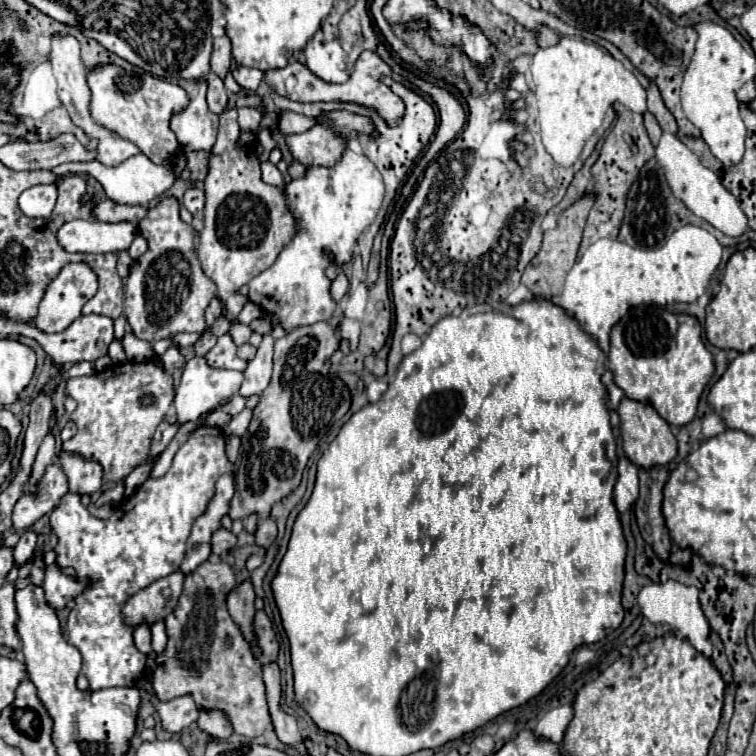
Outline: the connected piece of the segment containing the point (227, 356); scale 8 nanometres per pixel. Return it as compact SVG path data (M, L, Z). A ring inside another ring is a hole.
M225 333L219 337L217 345L205 355L207 363L213 367L221 367L221 369L247 369L247 363L243 359L237 357L237 345L231 341L231 337Z

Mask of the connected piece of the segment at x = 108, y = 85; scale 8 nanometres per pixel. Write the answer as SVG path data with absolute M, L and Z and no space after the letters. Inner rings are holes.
M99 63L87 73L87 83L91 89L91 115L97 125L119 133L123 139L135 143L143 155L147 155L157 165L171 165L175 161L179 141L169 129L171 115L183 111L189 97L183 87L169 83L161 77L139 77L121 69L113 63Z

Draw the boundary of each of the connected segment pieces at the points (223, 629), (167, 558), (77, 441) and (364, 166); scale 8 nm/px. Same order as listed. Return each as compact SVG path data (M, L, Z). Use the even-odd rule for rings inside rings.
M205 561L185 577L179 607L165 619L169 643L163 657L157 657L153 689L161 701L193 695L197 707L225 711L233 723L235 733L255 739L263 735L265 727L271 723L259 661L275 661L279 653L279 641L271 629L271 621L266 612L260 610L255 619L255 629L259 629L257 633L263 657L257 659L251 653L249 643L243 639L239 627L231 619L225 601L217 597L221 585L225 585L227 591L233 591L237 587L235 571L223 561ZM193 609L195 619L191 619Z
M201 425L179 447L169 471L159 479L147 479L137 489L137 493L119 507L119 513L115 511L115 515L109 521L93 517L87 511L87 507L81 505L77 493L67 493L65 499L61 499L59 507L51 513L51 525L59 537L59 545L55 547L57 563L71 565L77 571L77 577L89 581L85 591L75 597L75 609L71 609L67 617L67 633L69 633L69 643L77 647L83 655L81 673L89 679L91 689L127 687L143 679L147 659L143 653L137 651L133 643L133 629L123 623L121 607L127 597L135 595L137 591L145 589L153 581L167 577L179 569L185 557L185 541L189 537L191 525L205 511L209 499L215 493L215 481L223 473L231 473L231 475L235 473L235 465L225 455L225 435L221 429Z
M127 361L111 365L89 377L67 379L65 387L67 395L77 401L73 421L79 431L63 443L61 451L101 463L105 483L123 481L149 457L153 431L173 403L173 377L165 369L157 369L153 361Z
M345 149L333 167L309 167L303 179L289 181L283 195L297 231L283 247L277 261L249 281L249 299L265 313L277 315L281 327L293 329L331 319L335 301L329 295L331 281L327 279L325 269L329 265L341 267L351 261L357 237L373 223L381 207L383 179L363 153ZM327 253L333 253L333 259L329 259Z

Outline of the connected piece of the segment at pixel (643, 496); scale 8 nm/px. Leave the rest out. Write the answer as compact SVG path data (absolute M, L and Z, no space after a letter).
M655 467L651 471L639 471L639 499L635 503L635 517L643 539L667 561L671 551L671 537L663 521L661 503L663 487L667 483L667 467Z

